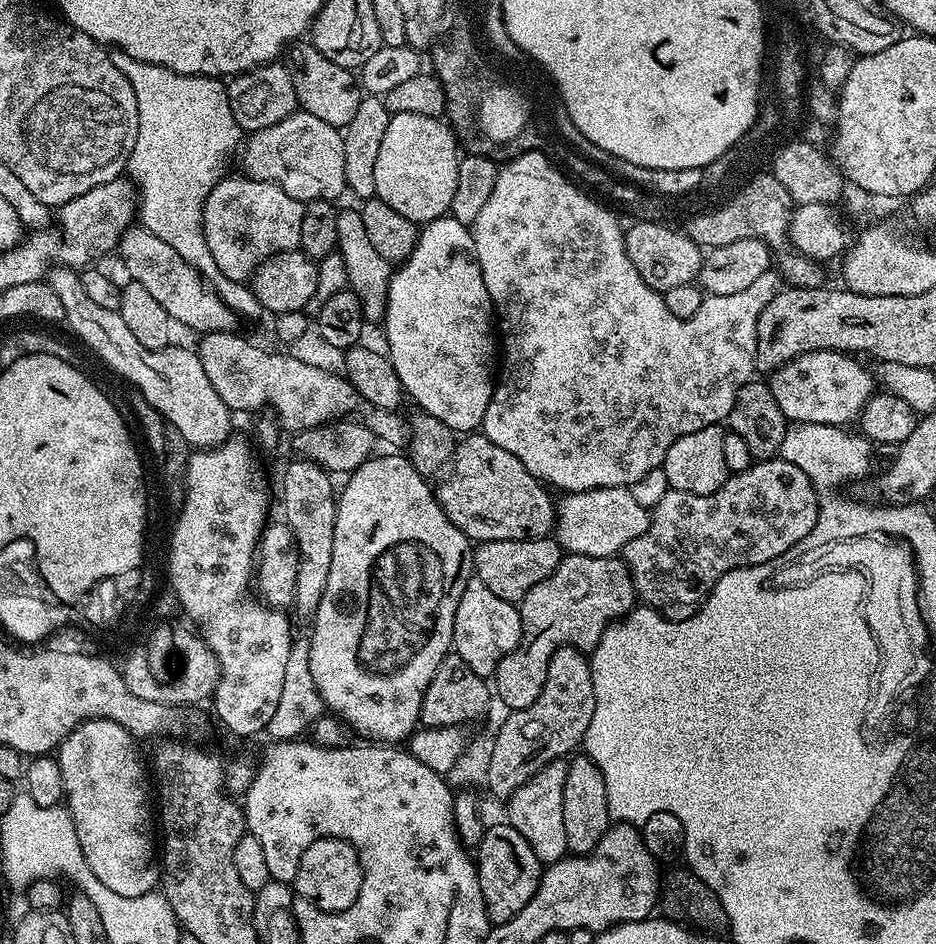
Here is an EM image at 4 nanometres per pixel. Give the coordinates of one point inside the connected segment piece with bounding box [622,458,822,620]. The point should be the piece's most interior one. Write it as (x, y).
(692, 540)

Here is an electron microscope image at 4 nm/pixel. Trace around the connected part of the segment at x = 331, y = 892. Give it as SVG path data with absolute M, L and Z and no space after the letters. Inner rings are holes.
M324 837L303 851L292 886L301 899L310 900L324 912L345 912L357 901L363 877L356 848L340 837Z

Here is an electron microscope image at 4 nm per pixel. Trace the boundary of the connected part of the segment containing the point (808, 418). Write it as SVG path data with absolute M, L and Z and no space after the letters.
M823 348L787 360L767 377L770 394L778 402L788 421L798 424L834 424L848 426L863 413L868 399L874 395L874 376L859 364L855 355Z

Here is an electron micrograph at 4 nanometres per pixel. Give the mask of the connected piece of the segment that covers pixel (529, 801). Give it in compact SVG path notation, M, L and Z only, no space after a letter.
M555 760L550 762L542 770L538 770L514 794L509 796L506 801L508 807L507 823L512 825L526 842L530 842L530 850L539 858L541 865L547 866L553 864L556 860L563 860L568 847L566 846L566 825L562 823L562 786L566 786L566 770L568 769L568 760Z

